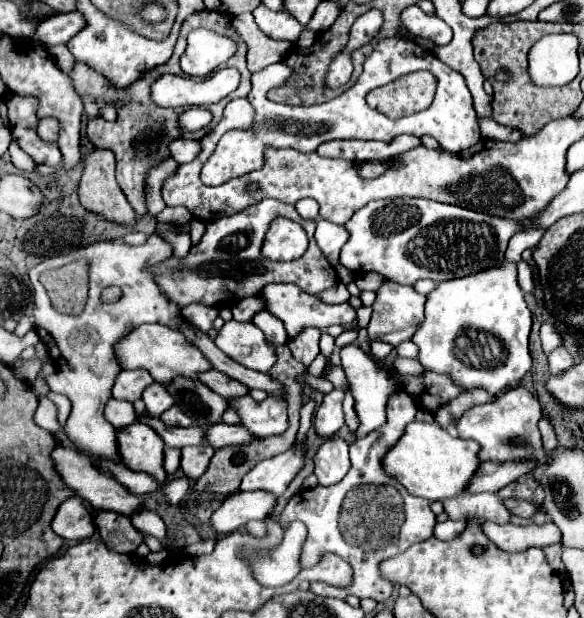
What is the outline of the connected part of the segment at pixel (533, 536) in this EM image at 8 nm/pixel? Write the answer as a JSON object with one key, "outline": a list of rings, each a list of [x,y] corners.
{"outline":[[[484,522],[482,532],[484,536],[488,536],[488,540],[492,540],[504,552],[522,552],[530,546],[544,548],[550,544],[560,544],[560,530],[552,522],[546,522],[542,526],[536,526],[536,524],[498,526],[492,522]]]}

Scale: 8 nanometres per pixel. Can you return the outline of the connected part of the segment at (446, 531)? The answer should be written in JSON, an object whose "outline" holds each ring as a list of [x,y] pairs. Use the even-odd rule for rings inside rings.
{"outline":[[[446,520],[446,522],[438,522],[434,528],[434,536],[438,540],[452,540],[456,536],[460,536],[460,532],[464,532],[466,522],[454,522],[454,520]]]}

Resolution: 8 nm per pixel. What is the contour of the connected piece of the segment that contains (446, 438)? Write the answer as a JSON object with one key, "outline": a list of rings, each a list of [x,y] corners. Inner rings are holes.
{"outline":[[[412,422],[408,424],[398,444],[386,454],[384,470],[400,484],[404,484],[412,496],[420,496],[432,502],[448,500],[466,490],[470,478],[476,474],[478,466],[482,464],[478,452],[480,446],[476,442],[460,440],[450,432],[446,432],[444,428],[440,428],[440,424],[436,422],[432,424]]]}

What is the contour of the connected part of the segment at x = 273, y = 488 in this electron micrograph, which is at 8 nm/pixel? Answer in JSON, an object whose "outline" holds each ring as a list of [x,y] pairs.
{"outline":[[[292,448],[252,468],[244,476],[240,490],[264,490],[278,498],[288,488],[288,484],[294,480],[302,466],[304,466],[304,448],[300,450]]]}

